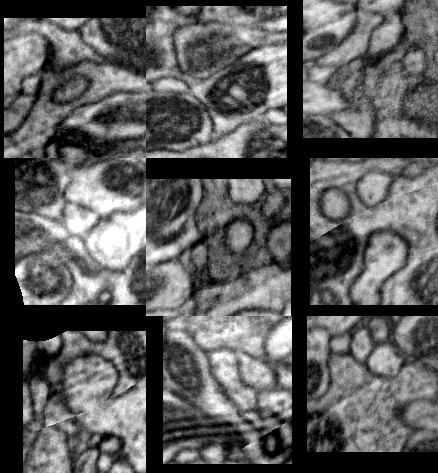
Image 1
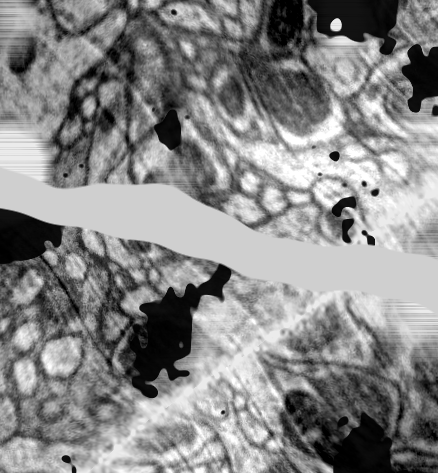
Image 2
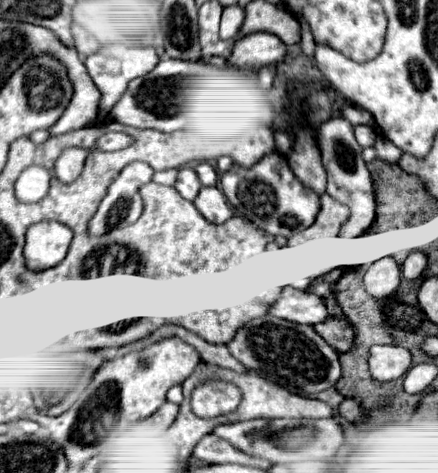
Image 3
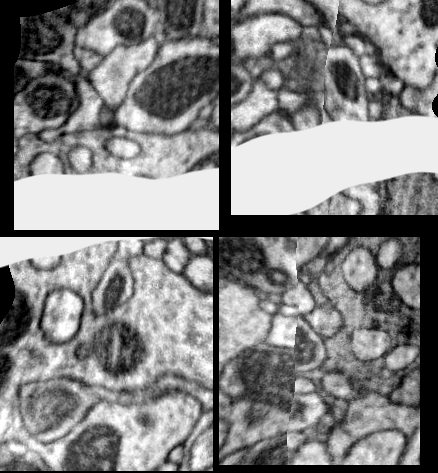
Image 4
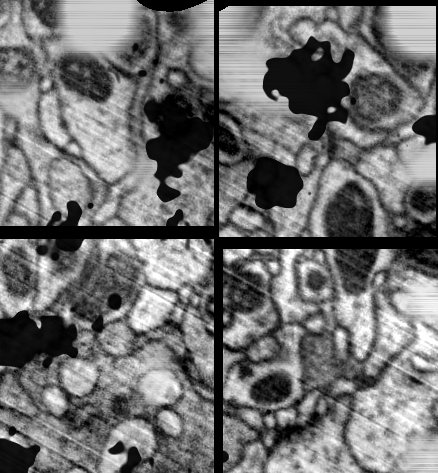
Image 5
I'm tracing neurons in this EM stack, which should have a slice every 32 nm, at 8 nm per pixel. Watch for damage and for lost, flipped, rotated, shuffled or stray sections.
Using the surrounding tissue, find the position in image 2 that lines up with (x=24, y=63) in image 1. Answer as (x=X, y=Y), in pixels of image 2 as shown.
(x=246, y=384)

